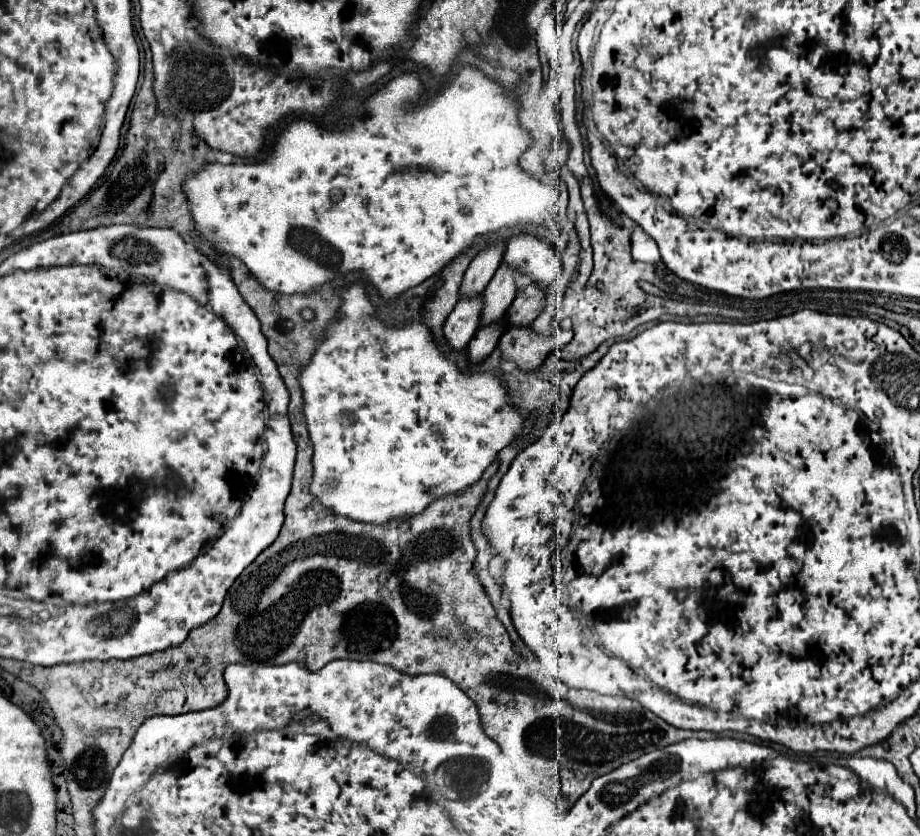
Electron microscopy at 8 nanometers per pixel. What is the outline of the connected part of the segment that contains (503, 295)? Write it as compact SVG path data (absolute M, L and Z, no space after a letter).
M499 266L493 280L481 294L481 298L483 298L483 310L479 326L489 326L503 320L511 302L515 300L515 270Z

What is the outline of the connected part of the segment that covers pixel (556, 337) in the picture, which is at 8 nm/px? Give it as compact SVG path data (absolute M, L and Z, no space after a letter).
M507 328L501 334L497 348L501 358L509 358L519 366L519 370L531 372L543 364L549 352L563 348L571 338L571 330L555 330L551 336L543 336L531 328Z

